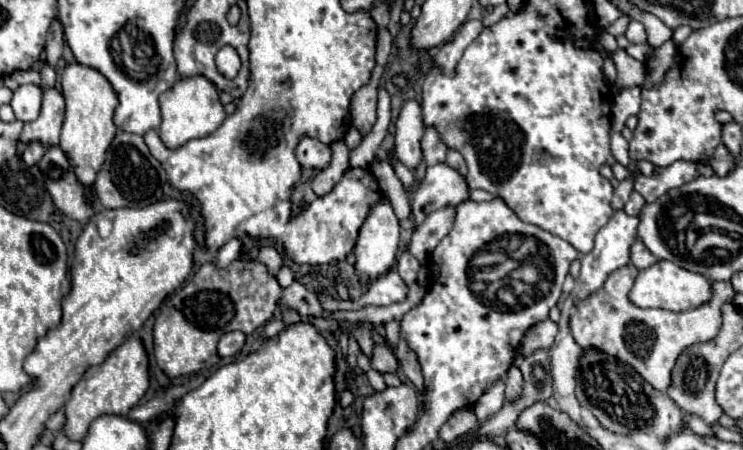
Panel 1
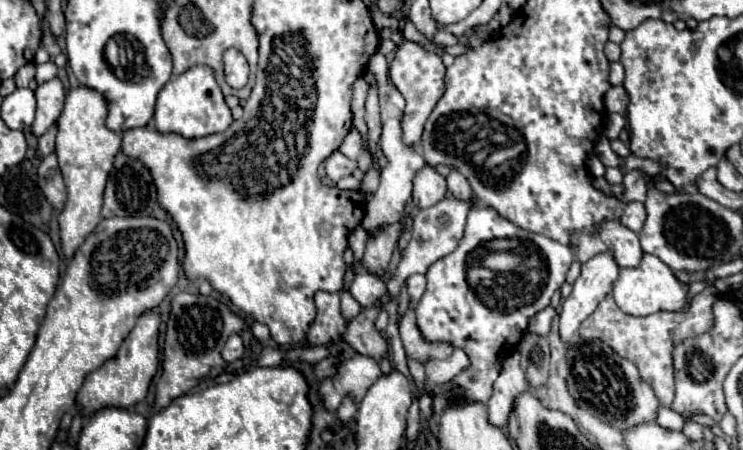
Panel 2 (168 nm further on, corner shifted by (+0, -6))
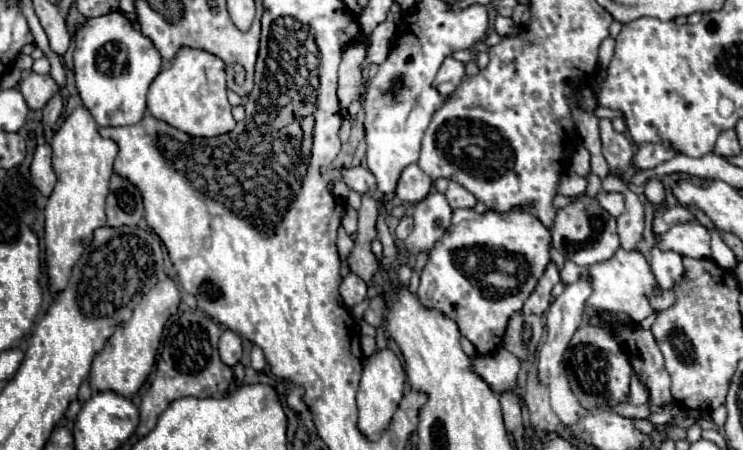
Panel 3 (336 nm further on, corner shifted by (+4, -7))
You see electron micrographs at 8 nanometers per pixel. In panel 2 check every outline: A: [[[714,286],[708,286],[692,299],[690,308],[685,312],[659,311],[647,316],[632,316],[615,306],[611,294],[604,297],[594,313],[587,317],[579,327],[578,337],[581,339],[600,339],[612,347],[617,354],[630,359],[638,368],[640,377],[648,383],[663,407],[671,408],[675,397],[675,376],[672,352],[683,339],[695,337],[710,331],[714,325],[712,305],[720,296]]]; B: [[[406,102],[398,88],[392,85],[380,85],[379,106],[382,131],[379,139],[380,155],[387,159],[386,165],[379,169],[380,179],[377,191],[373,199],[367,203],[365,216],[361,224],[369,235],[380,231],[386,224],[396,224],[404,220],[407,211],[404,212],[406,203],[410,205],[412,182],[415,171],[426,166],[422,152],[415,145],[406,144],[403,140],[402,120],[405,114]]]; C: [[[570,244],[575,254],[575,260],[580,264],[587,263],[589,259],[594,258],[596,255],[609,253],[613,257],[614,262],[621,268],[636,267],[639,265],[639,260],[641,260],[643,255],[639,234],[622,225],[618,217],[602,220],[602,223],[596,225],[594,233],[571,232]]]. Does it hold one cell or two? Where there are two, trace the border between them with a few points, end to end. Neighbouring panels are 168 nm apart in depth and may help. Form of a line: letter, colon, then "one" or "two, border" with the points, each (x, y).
A: one
B: one
C: one

